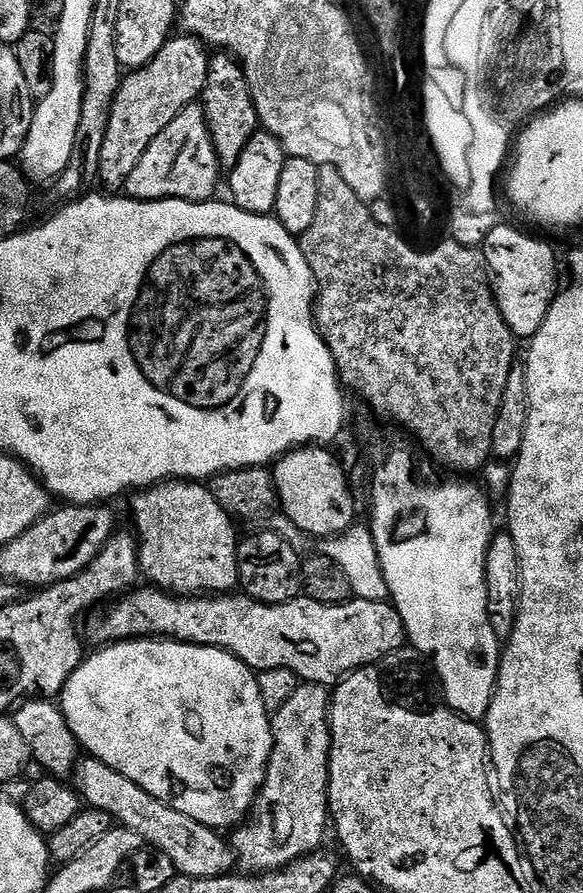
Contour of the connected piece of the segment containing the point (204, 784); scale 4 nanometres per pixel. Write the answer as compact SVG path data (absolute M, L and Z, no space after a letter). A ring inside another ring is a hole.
M137 638L113 642L96 650L93 656L91 653L66 682L58 703L70 730L76 735L77 744L91 759L101 760L106 766L126 774L130 782L138 782L146 794L154 794L154 798L166 802L178 810L178 814L186 814L186 818L194 818L194 822L202 822L202 826L207 828L232 830L248 819L256 795L264 784L268 759L272 753L272 716L266 706L262 706L262 694L258 694L256 678L257 673L253 669L247 668L237 656L223 652L221 648L208 648L204 644L190 644L167 638Z

